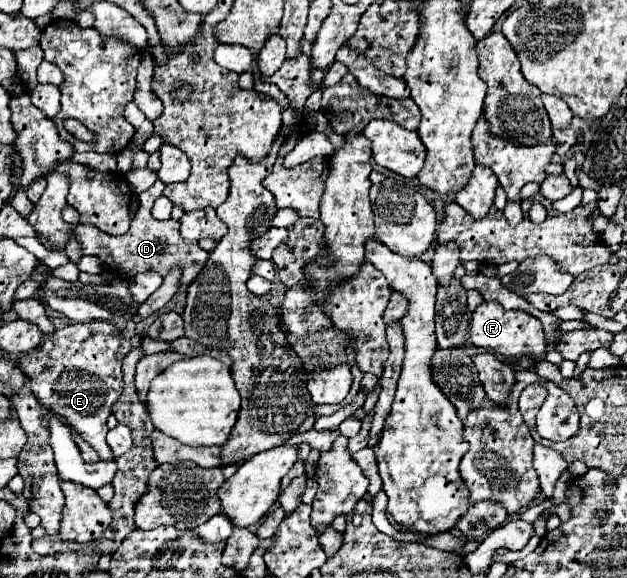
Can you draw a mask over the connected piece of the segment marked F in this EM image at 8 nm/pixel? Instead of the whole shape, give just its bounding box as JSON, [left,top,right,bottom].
[469,301,547,361]

